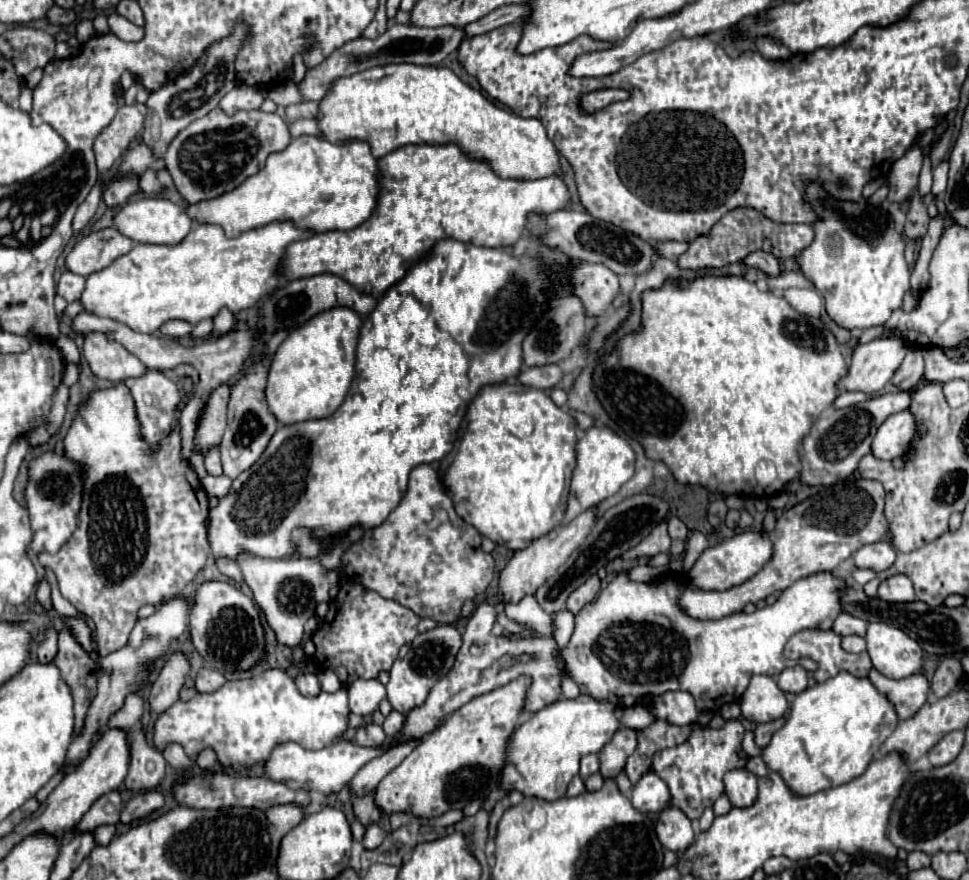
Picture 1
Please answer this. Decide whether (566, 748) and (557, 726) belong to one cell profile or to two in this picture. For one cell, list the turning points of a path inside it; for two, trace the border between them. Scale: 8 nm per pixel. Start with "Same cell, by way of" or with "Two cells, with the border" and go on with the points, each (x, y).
Same cell, by way of (562, 751)

